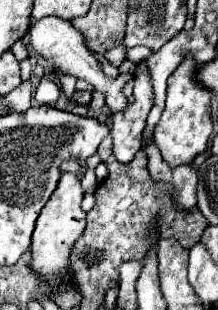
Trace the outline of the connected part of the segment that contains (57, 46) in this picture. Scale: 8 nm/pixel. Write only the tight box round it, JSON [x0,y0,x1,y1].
[29,17,129,113]

